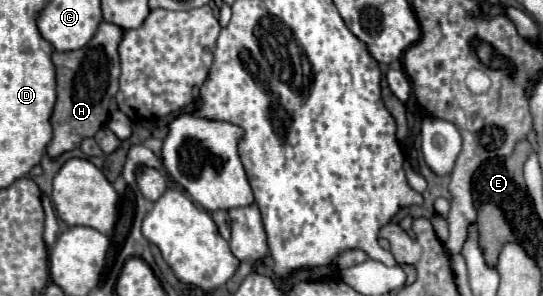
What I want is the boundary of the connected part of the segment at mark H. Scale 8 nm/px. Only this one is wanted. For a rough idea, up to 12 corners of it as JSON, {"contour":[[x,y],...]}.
{"contour":[[100,21],[78,51],[52,53],[48,155],[92,137],[118,91],[124,29]]}

